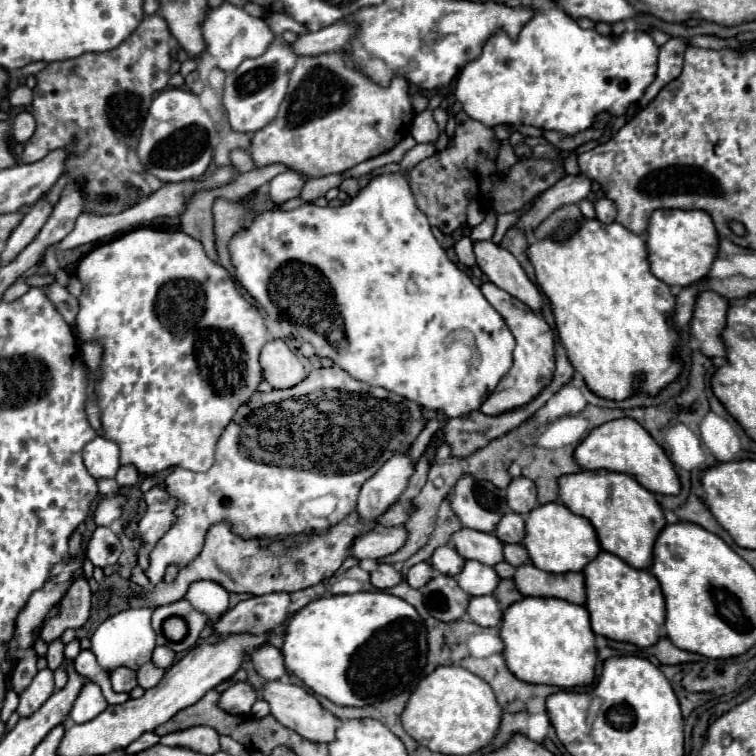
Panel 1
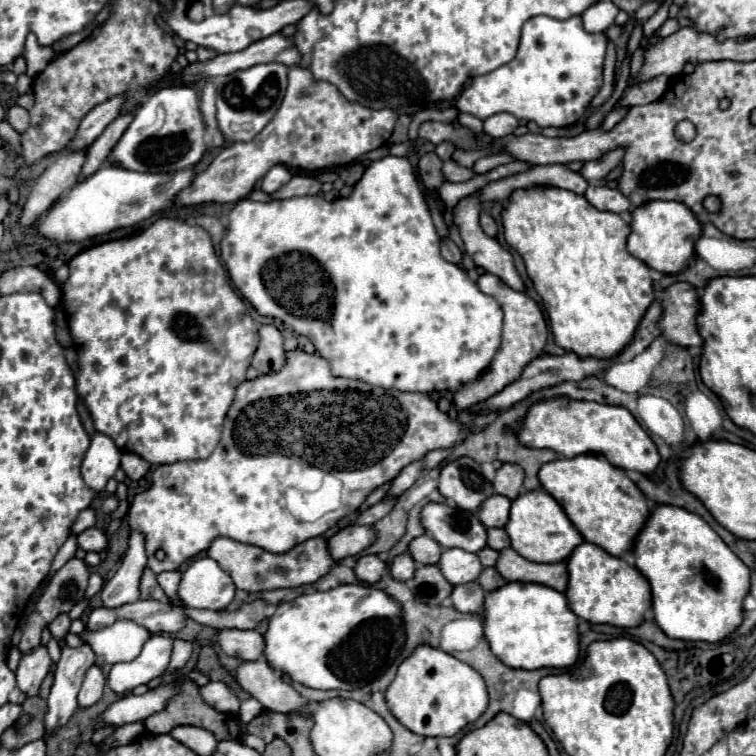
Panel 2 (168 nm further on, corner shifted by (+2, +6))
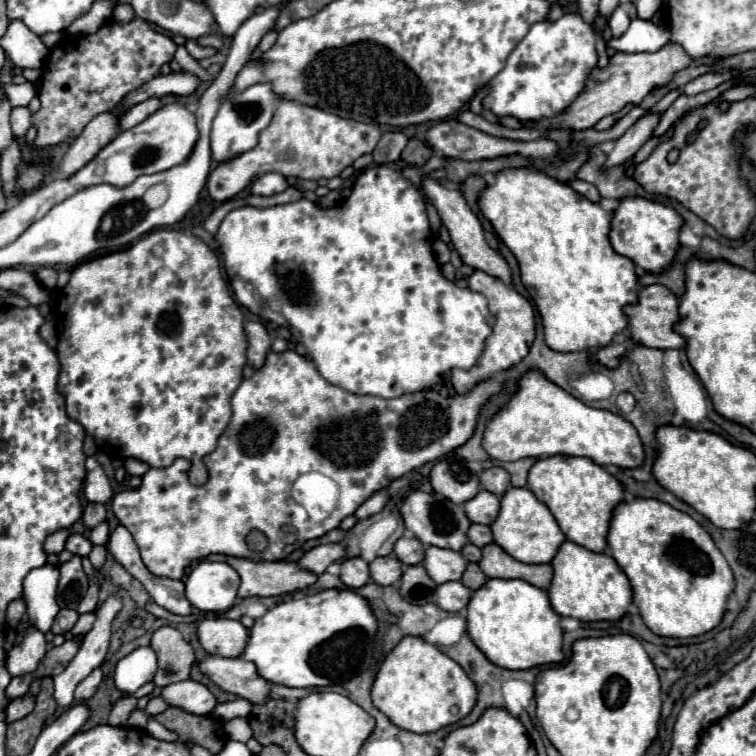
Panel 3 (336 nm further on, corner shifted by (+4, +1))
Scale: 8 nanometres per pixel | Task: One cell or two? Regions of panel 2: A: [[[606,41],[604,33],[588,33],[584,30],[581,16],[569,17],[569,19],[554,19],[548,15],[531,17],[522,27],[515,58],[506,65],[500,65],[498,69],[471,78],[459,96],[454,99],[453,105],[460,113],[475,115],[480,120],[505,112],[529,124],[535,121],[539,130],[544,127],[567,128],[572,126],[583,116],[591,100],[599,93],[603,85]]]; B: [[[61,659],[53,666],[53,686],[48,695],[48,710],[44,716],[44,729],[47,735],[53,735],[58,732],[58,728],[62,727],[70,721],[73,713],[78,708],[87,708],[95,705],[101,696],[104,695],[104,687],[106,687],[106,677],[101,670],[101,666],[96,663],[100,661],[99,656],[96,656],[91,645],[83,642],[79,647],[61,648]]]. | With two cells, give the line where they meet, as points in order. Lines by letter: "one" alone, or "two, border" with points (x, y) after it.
A: one
B: two, border (95, 664), (86, 671), (78, 690), (78, 707)

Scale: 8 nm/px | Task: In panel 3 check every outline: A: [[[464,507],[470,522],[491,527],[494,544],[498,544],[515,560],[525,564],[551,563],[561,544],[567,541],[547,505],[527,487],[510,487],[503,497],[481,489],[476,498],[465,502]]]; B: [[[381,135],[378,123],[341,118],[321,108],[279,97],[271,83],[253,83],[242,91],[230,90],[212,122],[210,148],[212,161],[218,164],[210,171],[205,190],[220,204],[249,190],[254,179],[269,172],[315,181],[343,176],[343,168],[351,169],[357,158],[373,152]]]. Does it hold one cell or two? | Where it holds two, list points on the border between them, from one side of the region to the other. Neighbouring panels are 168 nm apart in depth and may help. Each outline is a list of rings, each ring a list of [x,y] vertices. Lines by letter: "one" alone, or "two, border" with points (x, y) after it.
A: two, border (500, 497), (500, 508), (491, 526)
B: two, border (280, 97), (270, 121), (259, 133), (256, 144), (250, 149), (218, 163)

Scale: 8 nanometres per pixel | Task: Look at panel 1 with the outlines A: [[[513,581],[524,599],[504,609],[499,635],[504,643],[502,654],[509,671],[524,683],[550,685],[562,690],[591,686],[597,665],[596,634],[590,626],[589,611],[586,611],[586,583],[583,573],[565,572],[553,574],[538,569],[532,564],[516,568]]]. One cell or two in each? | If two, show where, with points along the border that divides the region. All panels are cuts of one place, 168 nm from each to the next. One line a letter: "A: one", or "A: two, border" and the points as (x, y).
A: two, border (524, 597), (563, 598), (583, 606)

